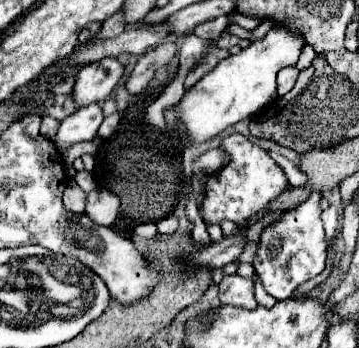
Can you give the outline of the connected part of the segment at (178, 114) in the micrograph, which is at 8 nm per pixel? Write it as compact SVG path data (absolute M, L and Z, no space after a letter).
M273 26L263 40L255 40L239 54L221 60L213 72L209 72L205 78L201 78L201 82L197 82L191 90L187 90L181 104L165 112L169 126L175 128L177 122L183 122L189 132L185 144L193 144L193 142L207 142L225 128L237 124L239 120L255 116L265 106L269 106L273 98L277 98L275 92L277 72L281 68L295 66L305 44L307 42L303 34L297 34L295 30L289 30L285 26Z

